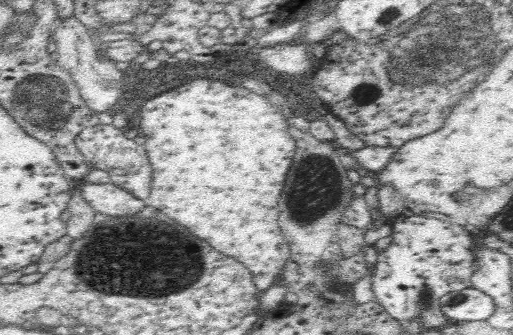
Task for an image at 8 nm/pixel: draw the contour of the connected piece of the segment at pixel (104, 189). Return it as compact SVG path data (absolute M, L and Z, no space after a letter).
M87 183L81 185L82 196L98 214L112 216L132 216L140 213L147 205L143 199L128 193L116 184Z

